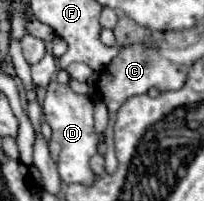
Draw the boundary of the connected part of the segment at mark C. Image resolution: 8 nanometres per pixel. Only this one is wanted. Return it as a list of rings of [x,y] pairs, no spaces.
[[[132,45],[132,47],[124,47],[120,51],[118,57],[114,57],[110,61],[110,65],[106,65],[106,69],[100,73],[100,79],[96,83],[98,91],[102,93],[104,103],[108,105],[110,111],[110,125],[106,131],[106,145],[108,145],[108,153],[106,153],[106,171],[116,171],[118,167],[118,159],[114,153],[114,137],[112,137],[112,127],[114,127],[114,119],[118,109],[124,105],[126,99],[130,99],[132,95],[142,95],[146,93],[150,87],[156,87],[160,91],[172,91],[172,89],[180,89],[186,81],[188,75],[188,67],[186,65],[178,65],[172,63],[164,57],[160,57],[154,49],[144,49],[142,45]]]

